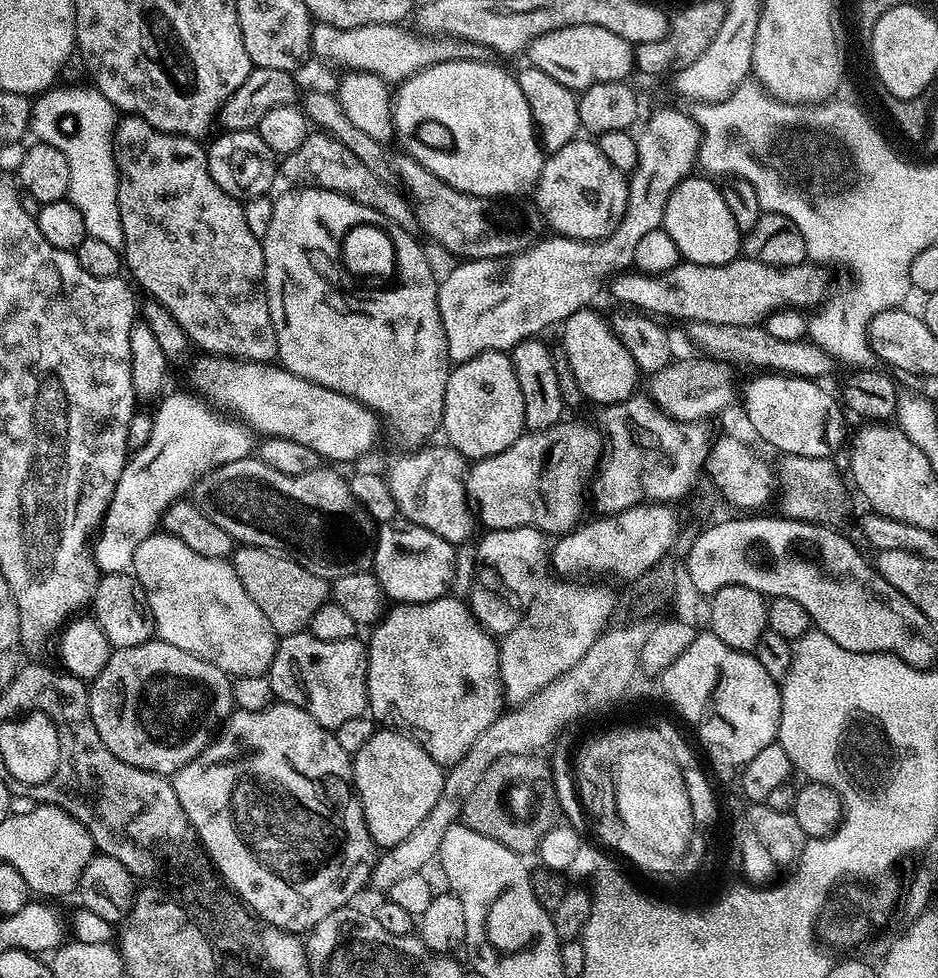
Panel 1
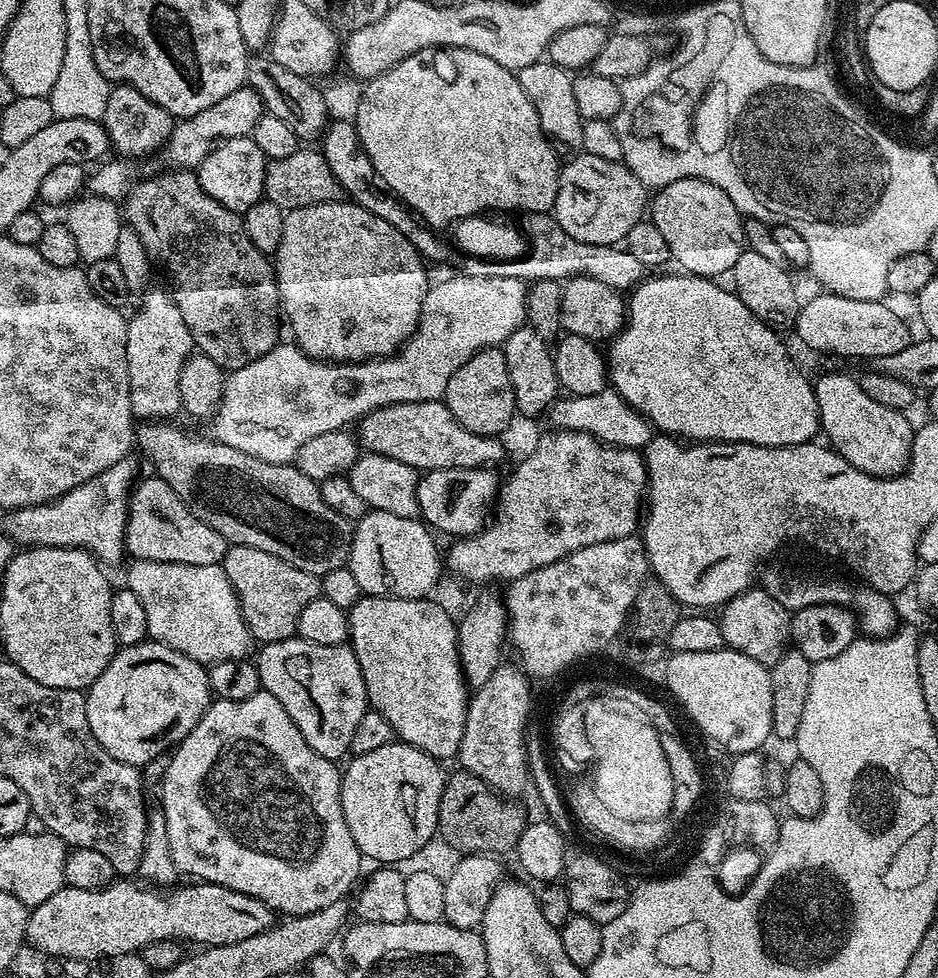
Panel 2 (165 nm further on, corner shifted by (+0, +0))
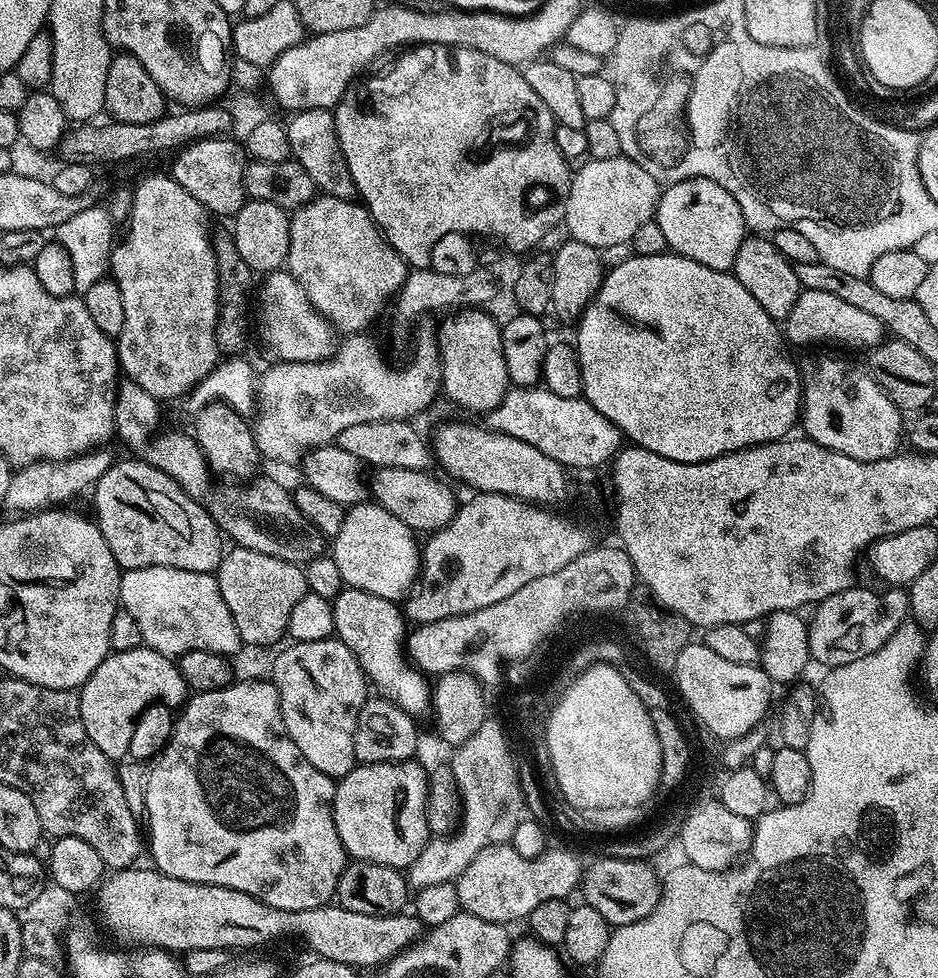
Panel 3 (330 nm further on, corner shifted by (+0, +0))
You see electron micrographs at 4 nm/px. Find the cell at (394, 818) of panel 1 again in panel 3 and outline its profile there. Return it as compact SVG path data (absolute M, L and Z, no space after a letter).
M415 759L381 764L357 763L350 774L339 777L332 803L334 826L352 860L378 862L382 866L406 870L428 845L428 772L416 763Z

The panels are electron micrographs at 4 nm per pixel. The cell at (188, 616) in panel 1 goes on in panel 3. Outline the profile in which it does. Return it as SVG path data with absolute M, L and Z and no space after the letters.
M146 566L121 571L119 607L125 608L134 617L134 622L138 622L144 644L164 656L179 658L190 650L210 650L214 654L232 658L242 647L238 626L234 626L234 618L230 618L230 609L222 599L222 590L211 572L191 572L166 566Z

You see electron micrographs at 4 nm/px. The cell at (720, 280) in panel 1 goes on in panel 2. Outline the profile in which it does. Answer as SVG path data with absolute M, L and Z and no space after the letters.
M525 212L519 220L518 228L527 241L527 251L516 260L505 260L508 268L496 268L496 272L508 272L506 278L518 278L525 282L542 279L563 282L574 276L589 276L598 278L598 282L606 282L606 286L621 294L627 293L645 279L644 264L638 262L638 258L634 258L634 254L630 254L623 246L578 242L578 238L570 238L570 234L562 230L555 215L547 212Z

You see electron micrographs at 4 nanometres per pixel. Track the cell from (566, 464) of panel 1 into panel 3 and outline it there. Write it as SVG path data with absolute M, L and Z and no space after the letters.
M378 468L372 475L374 476L372 480L369 479L368 490L375 503L390 510L390 514L394 514L398 522L406 522L406 526L417 534L431 534L445 528L456 513L458 500L452 497L450 489L443 488L436 480L431 480L428 472L405 468Z

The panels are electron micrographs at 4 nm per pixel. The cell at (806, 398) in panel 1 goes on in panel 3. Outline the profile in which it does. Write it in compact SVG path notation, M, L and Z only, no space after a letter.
M665 254L662 256L637 256L629 255L629 260L624 260L621 264L616 264L607 269L603 282L600 284L599 290L594 294L594 298L587 306L584 307L584 313L580 315L576 328L576 340L574 339L574 347L576 349L576 357L580 363L580 373L582 374L582 396L590 402L590 406L594 406L594 410L598 410L598 414L602 414L602 418L606 418L610 422L614 422L614 426L619 430L621 437L628 436L633 445L637 448L645 448L646 450L654 450L654 454L662 454L662 458L670 458L674 462L686 462L687 464L697 464L703 460L713 460L719 456L723 456L725 452L737 452L739 448L754 448L758 444L772 444L776 440L785 439L789 435L788 432L792 427L797 427L798 421L802 416L802 385L800 382L800 369L797 361L792 361L788 357L789 349L786 347L785 341L782 339L781 329L778 327L777 321L770 318L770 314L766 314L766 310L762 310L762 306L758 306L758 302L754 302L754 298L750 295L750 290L746 290L746 286L742 286L742 282L738 282L731 271L719 272L718 270L710 270L710 266L702 266L698 262L694 262L685 256L677 256L675 254Z

